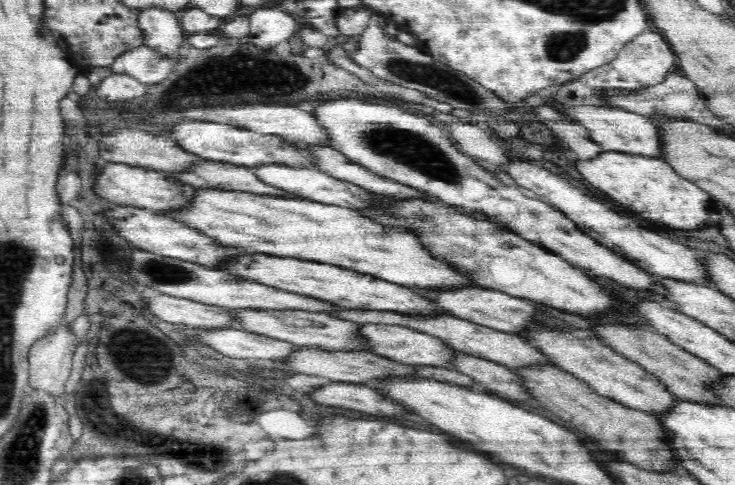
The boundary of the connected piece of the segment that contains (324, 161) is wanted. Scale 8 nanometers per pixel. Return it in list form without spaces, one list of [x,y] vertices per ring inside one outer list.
[[[308,144],[306,146],[302,145],[302,149],[304,147],[312,155],[313,168],[334,178],[354,183],[376,195],[383,194],[384,196],[391,196],[400,200],[404,200],[404,198],[415,198],[426,202],[438,200],[426,195],[421,190],[375,174],[372,170],[350,161],[348,157],[331,146]]]

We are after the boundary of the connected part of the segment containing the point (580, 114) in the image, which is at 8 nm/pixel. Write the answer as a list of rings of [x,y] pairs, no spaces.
[[[552,107],[570,118],[574,123],[584,126],[588,131],[588,138],[600,144],[606,151],[622,152],[624,154],[660,157],[662,141],[660,141],[660,127],[635,112],[616,107]]]

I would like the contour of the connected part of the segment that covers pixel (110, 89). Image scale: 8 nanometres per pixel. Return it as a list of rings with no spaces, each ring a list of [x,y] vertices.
[[[116,74],[104,78],[97,84],[96,93],[100,99],[108,103],[120,103],[120,100],[132,100],[146,94],[147,84],[138,82],[132,75]]]

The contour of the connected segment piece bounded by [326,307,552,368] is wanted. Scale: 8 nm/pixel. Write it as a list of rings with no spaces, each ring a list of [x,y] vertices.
[[[339,307],[332,312],[326,312],[333,318],[348,320],[349,322],[360,324],[393,324],[404,325],[404,327],[412,328],[420,332],[430,333],[432,336],[438,337],[444,343],[450,345],[459,353],[465,353],[470,356],[476,356],[484,360],[490,360],[507,368],[522,368],[522,366],[538,366],[538,364],[550,364],[550,357],[544,355],[540,349],[532,347],[528,340],[524,340],[522,336],[500,332],[486,326],[480,326],[472,322],[461,320],[450,314],[434,314],[434,316],[404,316],[399,312],[390,312],[389,310],[356,310],[352,308]]]

